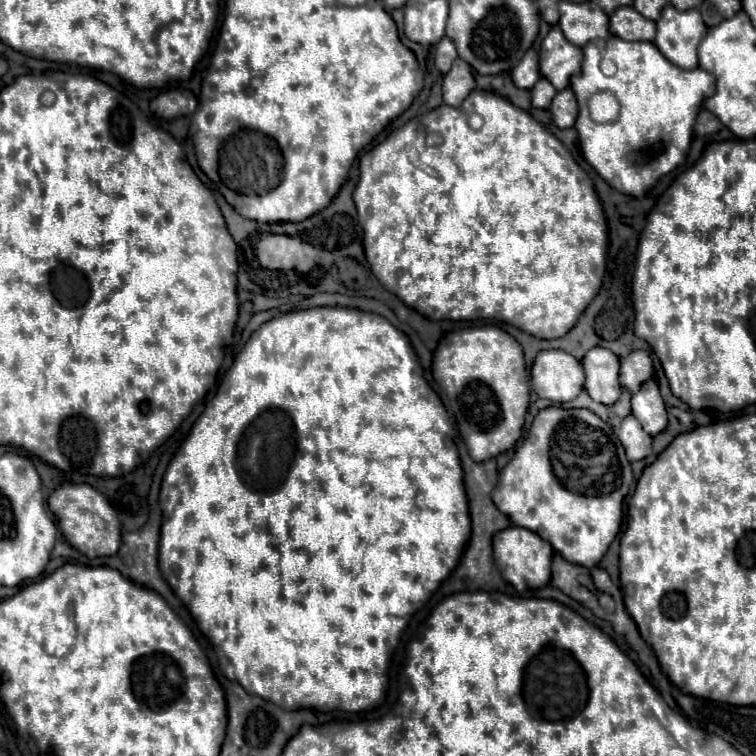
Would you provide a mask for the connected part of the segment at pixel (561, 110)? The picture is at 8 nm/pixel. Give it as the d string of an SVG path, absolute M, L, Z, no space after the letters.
M565 88L565 90L557 92L549 110L551 110L553 122L559 128L571 128L577 120L577 98L575 98L573 90Z

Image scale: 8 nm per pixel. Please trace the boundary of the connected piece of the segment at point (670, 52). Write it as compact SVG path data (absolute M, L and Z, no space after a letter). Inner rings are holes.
M667 4L657 20L657 36L653 44L659 52L679 68L697 68L697 48L707 26L697 10L677 10Z

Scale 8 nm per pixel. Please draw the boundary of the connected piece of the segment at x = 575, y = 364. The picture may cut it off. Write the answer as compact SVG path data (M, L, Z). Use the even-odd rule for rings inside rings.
M543 350L531 366L533 390L551 402L569 402L583 390L581 362L563 350Z

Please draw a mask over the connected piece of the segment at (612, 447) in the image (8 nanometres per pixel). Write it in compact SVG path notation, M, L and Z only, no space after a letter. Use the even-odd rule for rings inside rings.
M549 406L537 412L527 436L517 446L515 456L501 470L499 486L493 492L493 502L515 526L537 532L557 552L561 552L567 562L593 568L619 534L623 520L623 498L627 496L631 482L631 464L607 422L585 408Z

